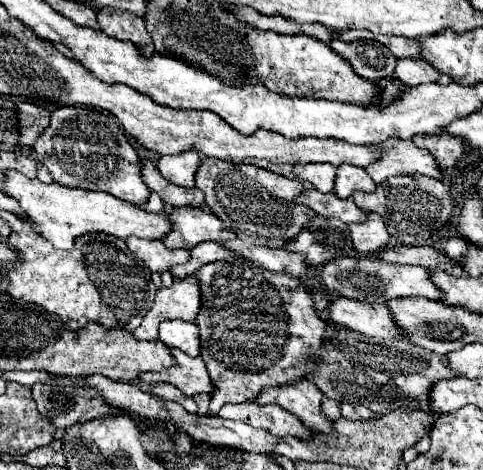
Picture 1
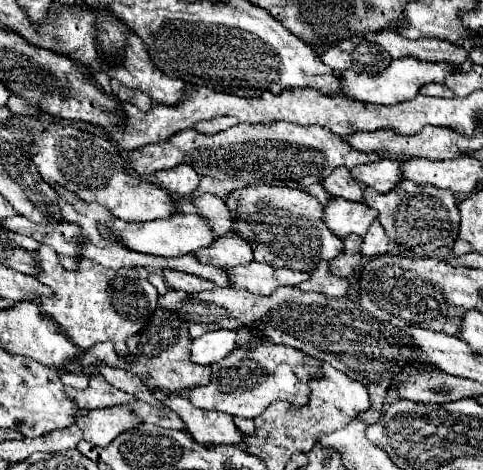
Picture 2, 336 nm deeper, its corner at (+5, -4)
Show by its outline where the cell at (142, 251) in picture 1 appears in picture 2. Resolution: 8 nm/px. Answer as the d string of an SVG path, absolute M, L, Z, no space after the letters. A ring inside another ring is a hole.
M161 271L163 273L163 279L167 281L167 285L171 289L177 289L177 291L185 291L185 293L199 293L199 291L205 291L205 289L213 289L215 285L203 277L195 277L195 275L189 275L189 273L179 273L179 271Z

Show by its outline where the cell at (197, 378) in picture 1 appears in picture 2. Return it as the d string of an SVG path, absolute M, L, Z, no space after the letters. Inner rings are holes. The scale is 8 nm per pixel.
M255 343L253 349L235 349L231 355L211 365L211 381L205 387L195 387L189 393L189 401L195 407L217 409L237 417L249 417L263 413L273 401L283 399L295 405L307 403L307 381L317 375L317 359L305 355L287 345Z

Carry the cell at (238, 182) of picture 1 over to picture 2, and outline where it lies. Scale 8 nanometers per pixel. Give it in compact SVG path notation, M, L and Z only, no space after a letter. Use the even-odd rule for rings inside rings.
M251 185L231 191L225 203L235 215L233 231L251 243L259 263L291 271L311 271L319 261L331 261L343 251L343 241L323 223L323 205L301 189Z

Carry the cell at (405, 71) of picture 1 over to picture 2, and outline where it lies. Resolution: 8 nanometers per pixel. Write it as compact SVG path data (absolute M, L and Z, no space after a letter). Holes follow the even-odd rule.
M427 83L419 89L421 95L433 95L433 97L453 97L453 91L445 85L439 85L439 83Z

